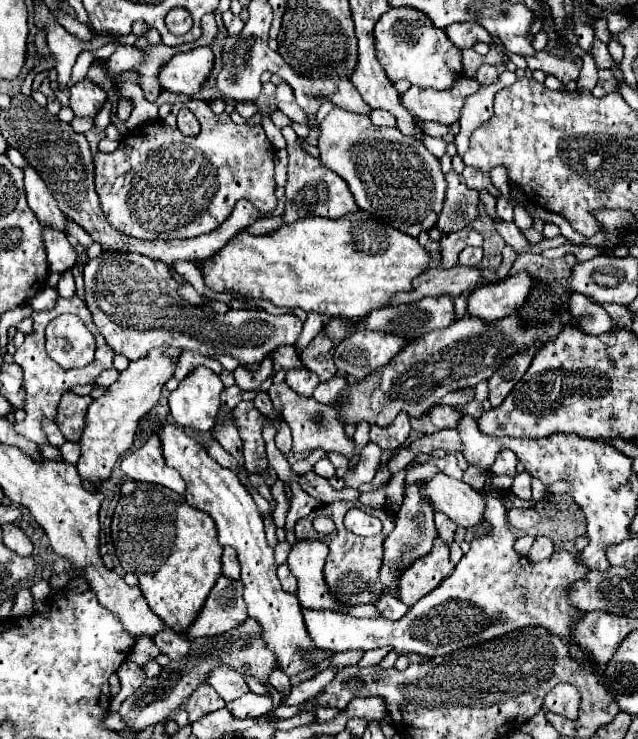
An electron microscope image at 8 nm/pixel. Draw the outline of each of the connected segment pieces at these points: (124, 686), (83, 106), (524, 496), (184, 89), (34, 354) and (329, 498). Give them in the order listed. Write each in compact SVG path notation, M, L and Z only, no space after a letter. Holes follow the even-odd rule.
M125 660L121 664L121 668L117 670L117 674L119 674L119 680L121 680L121 692L111 698L111 704L109 704L109 710L111 712L117 712L119 710L119 704L125 698L129 698L143 684L143 680L145 680L143 670L135 662L131 662L131 660Z
M83 78L69 88L69 102L77 116L95 116L101 110L105 98L105 90L89 78Z
M519 472L513 482L513 494L517 494L521 500L529 500L531 498L531 482L533 482L533 476L529 476L527 472Z
M195 48L187 54L175 54L169 62L159 68L159 86L169 92L197 94L213 68L213 52L205 48Z
M79 296L71 298L71 300L63 300L59 298L59 304L51 310L51 312L35 312L33 314L33 334L25 336L25 342L17 348L15 352L15 362L23 368L23 388L25 388L25 420L23 422L17 422L15 424L15 432L33 440L35 444L47 444L47 436L43 432L43 420L49 418L49 420L55 420L57 416L57 408L59 408L59 400L65 392L69 392L73 386L79 386L79 384L91 384L97 380L97 376L107 370L107 368L113 368L113 356L115 352L107 346L107 342L103 340L103 336L99 334L97 326L93 324L93 318L91 318L91 312L87 310L85 302L79 300ZM59 314L77 314L85 326L91 330L91 334L95 336L95 342L97 342L97 352L95 352L95 360L85 366L85 368L77 368L77 370L65 370L61 368L57 362L53 362L45 350L45 326Z
M307 472L301 476L301 488L311 494L313 498L321 500L323 504L331 504L333 500L359 500L359 490L355 488L343 488L343 490L335 490L331 488L331 484L327 482L327 478L317 476L315 472Z

